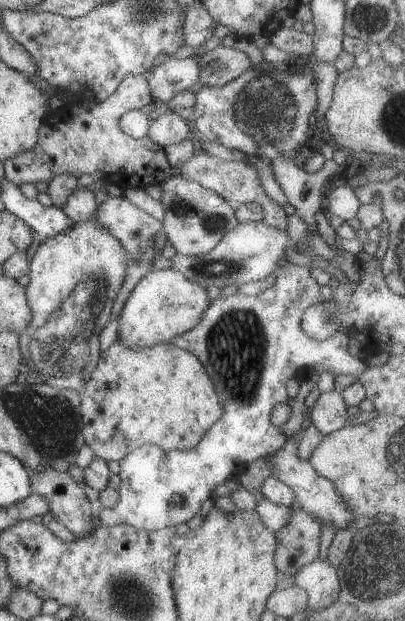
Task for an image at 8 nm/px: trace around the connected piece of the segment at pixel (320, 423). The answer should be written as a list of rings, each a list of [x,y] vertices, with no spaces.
[[[337,390],[320,392],[313,407],[308,410],[311,416],[309,422],[321,432],[322,436],[330,434],[347,424],[346,408],[342,396]]]

